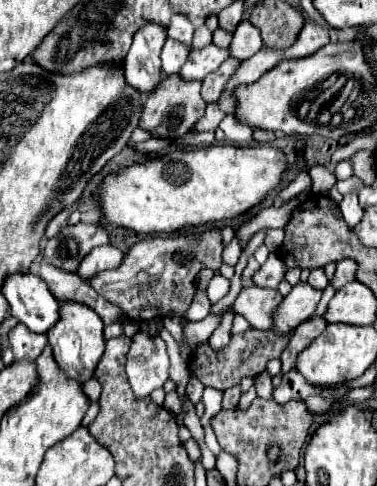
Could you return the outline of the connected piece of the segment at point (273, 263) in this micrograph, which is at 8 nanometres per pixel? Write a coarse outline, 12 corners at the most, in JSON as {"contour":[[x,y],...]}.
{"contour":[[275,252],[253,274],[253,284],[277,288],[285,268]]}

